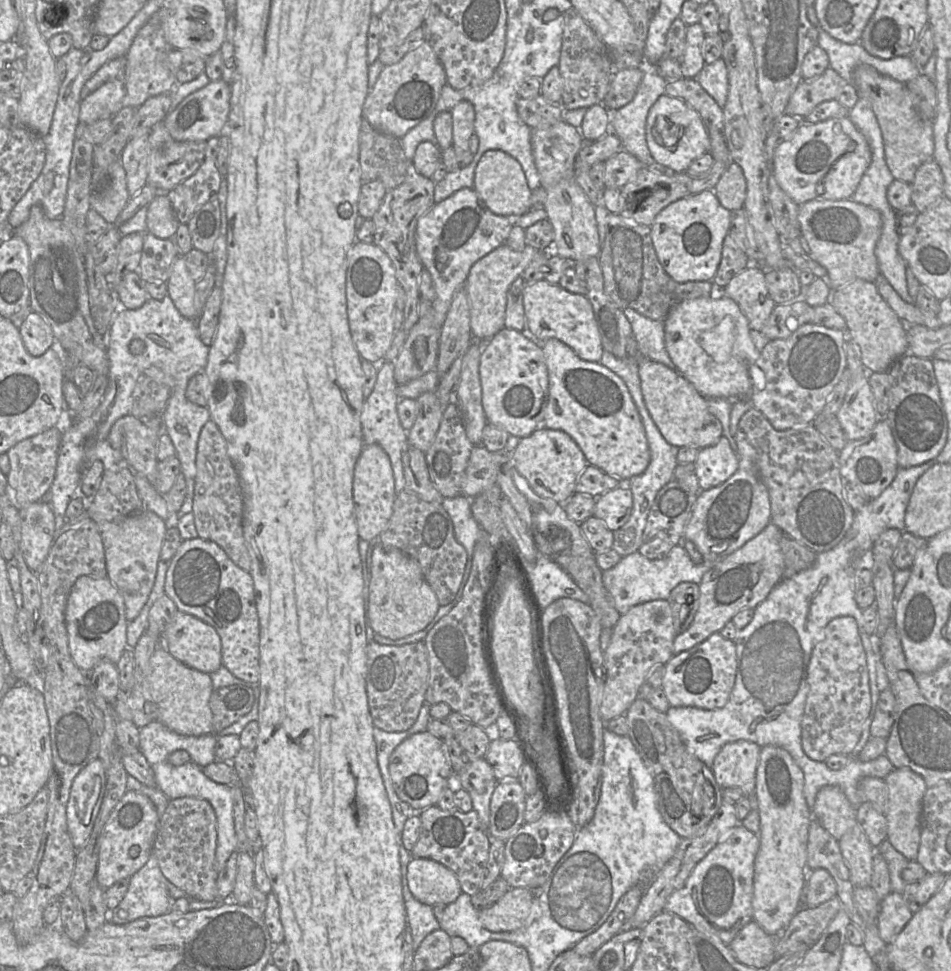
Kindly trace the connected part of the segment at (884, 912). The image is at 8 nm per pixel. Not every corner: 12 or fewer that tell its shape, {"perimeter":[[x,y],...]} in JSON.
{"perimeter":[[902,894],[879,902],[880,937],[893,942],[912,916]]}

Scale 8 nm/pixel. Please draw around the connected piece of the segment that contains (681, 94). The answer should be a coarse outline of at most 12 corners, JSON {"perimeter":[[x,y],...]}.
{"perimeter":[[695,78],[668,81],[665,93],[696,110],[709,134],[723,132],[723,108]]}

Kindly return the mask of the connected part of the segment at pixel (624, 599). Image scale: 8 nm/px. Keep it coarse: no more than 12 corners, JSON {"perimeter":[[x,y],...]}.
{"perimeter":[[679,544],[660,560],[639,552],[603,571],[622,616],[700,585],[713,564],[693,563]]}

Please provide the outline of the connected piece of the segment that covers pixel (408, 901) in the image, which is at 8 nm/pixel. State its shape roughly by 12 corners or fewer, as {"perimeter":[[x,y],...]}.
{"perimeter":[[405,877],[402,885],[413,949],[439,928],[433,906],[413,897]]}

